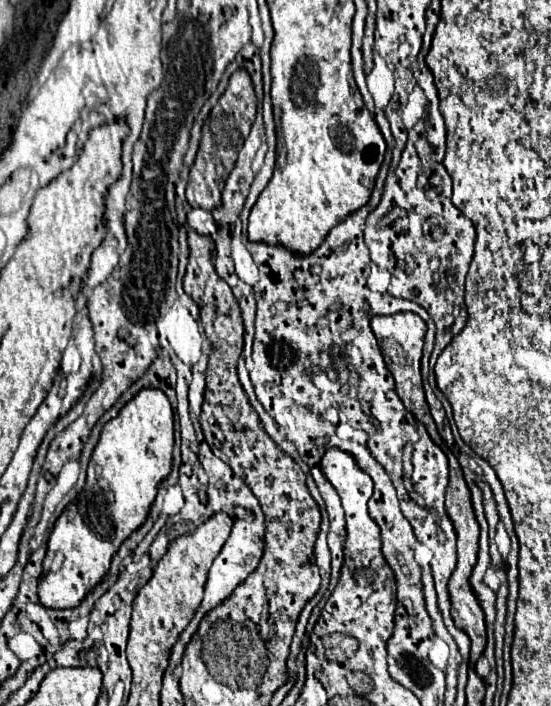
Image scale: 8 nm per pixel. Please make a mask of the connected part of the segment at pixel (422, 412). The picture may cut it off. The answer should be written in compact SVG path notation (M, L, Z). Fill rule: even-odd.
M398 312L398 314L388 314L388 316L372 316L370 326L378 338L386 368L394 376L396 394L400 396L404 406L414 414L414 418L418 422L422 422L428 430L436 430L436 424L430 416L428 402L426 402L426 396L422 390L422 376L420 376L420 358L422 358L424 334L426 334L424 320L414 312Z

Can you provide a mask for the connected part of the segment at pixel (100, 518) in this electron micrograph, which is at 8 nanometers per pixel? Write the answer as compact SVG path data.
M142 388L116 418L104 424L98 444L92 450L88 476L82 492L74 502L70 502L64 512L54 522L52 534L48 538L46 558L42 562L42 576L38 580L38 596L46 608L74 608L84 596L106 576L110 560L120 548L120 544L144 524L148 510L156 498L158 484L172 470L172 446L174 446L174 418L172 406L166 394L158 388Z

